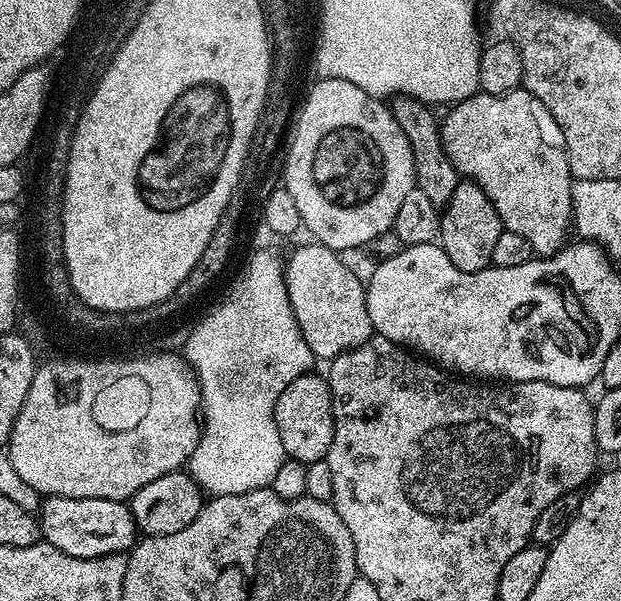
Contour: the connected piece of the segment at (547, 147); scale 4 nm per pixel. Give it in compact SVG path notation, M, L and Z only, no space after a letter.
M525 87L503 96L479 91L467 100L457 101L447 112L450 113L440 120L442 145L459 177L482 187L492 206L496 206L503 229L520 234L520 238L528 238L535 257L553 256L559 252L567 243L566 231L570 232L572 228L572 177L562 131L556 118L548 114L544 102L532 96Z

